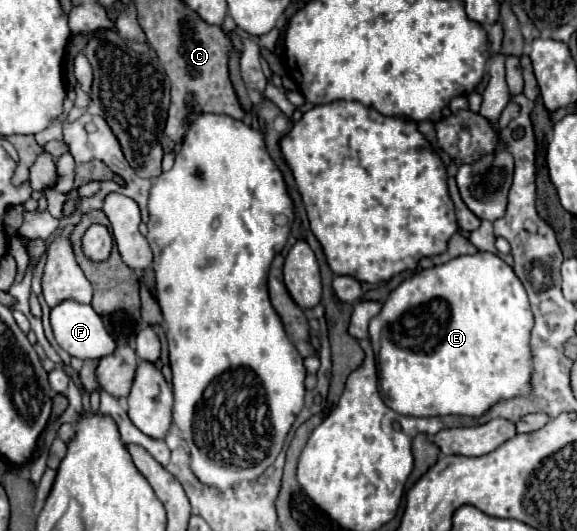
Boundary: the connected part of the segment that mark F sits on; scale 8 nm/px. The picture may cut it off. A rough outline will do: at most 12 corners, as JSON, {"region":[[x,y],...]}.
{"region":[[92,306],[52,308],[54,338],[70,356],[98,360],[116,350]]}

